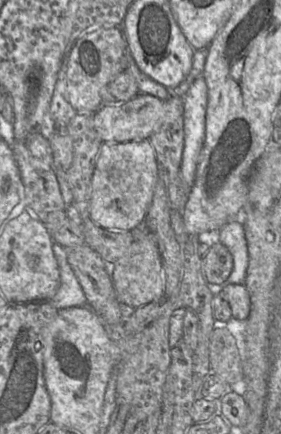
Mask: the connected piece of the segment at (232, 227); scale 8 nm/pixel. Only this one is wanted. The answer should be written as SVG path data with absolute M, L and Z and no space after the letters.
M236 217L225 224L219 230L217 240L227 247L233 257L233 268L227 283L244 284L249 256L241 218Z

